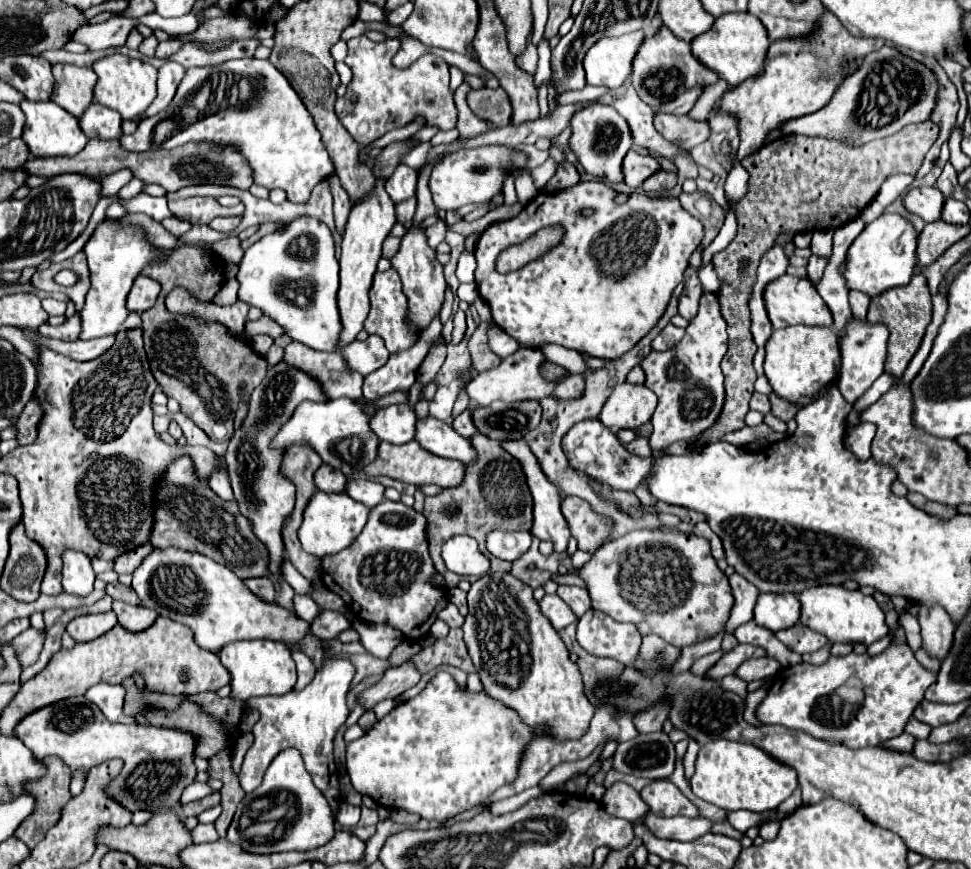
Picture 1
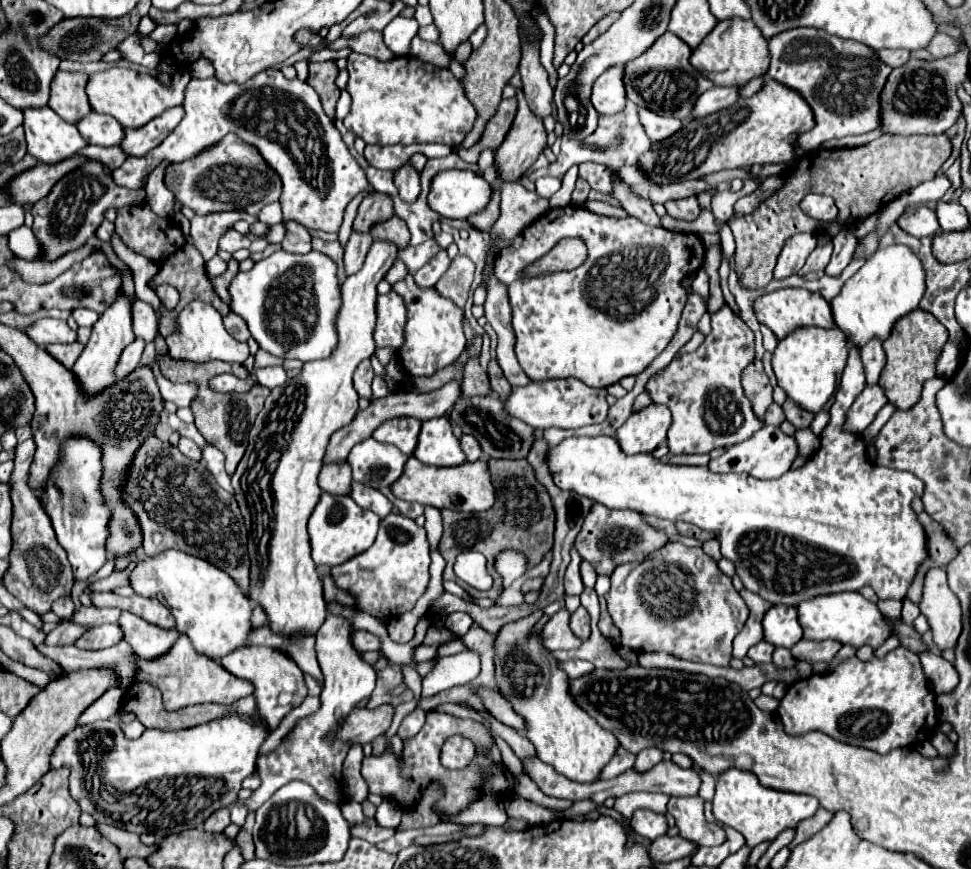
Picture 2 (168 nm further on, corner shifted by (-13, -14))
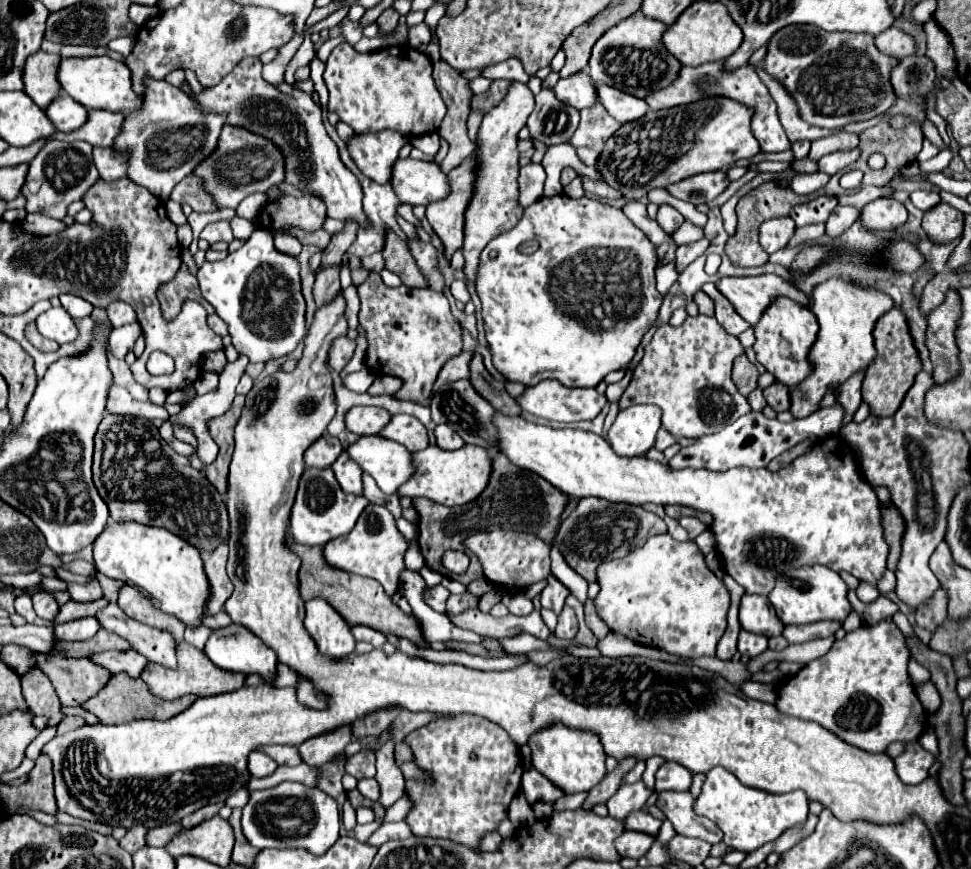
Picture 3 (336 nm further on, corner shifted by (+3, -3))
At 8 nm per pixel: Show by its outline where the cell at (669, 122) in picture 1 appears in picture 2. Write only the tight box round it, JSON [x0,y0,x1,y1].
[640,108,682,142]

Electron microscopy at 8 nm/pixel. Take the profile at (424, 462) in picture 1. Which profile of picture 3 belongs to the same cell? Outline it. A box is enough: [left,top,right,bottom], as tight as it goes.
[398,445,492,505]

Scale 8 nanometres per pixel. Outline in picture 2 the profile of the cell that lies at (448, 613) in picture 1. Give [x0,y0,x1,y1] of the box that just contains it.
[446,612,472,638]

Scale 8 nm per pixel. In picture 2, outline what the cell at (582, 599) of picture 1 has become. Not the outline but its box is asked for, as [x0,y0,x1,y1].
[570,606,590,640]

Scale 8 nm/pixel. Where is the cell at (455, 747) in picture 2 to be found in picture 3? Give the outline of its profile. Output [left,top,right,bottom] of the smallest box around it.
[404,715,524,853]

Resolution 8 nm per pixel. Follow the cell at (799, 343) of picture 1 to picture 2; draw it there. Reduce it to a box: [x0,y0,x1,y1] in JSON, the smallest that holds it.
[772,326,848,414]

